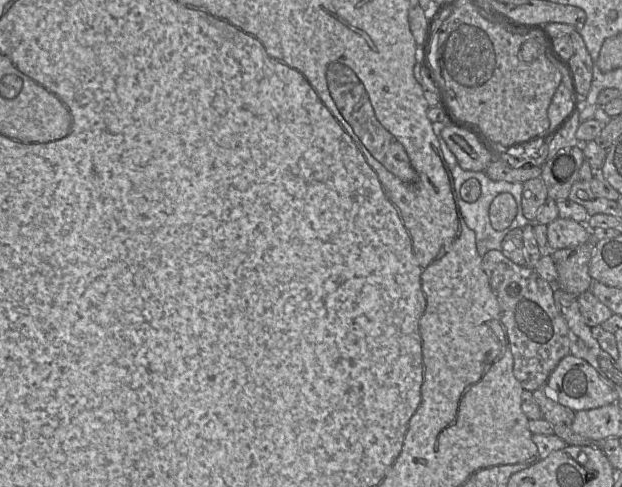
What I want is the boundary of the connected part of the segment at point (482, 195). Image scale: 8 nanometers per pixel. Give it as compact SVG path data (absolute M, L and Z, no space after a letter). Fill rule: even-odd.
M434 122L433 130L439 141L440 148L443 154L445 161L447 162L450 171L453 176L453 180L455 182L455 200L458 203L461 215L466 222L467 226L475 232L476 235L476 247L478 253L484 256L490 250L501 250L502 240L506 236L506 234L515 228L523 228L525 225L529 224L527 218L525 218L522 211L522 191L523 191L523 183L520 182L506 182L506 181L493 181L490 179L484 171L467 171L461 168L458 164L456 156L450 150L446 141L443 139L441 135L442 129L446 126L445 122ZM507 192L510 193L517 204L517 213L510 224L510 226L503 230L495 230L488 216L489 206L493 199L500 193Z

